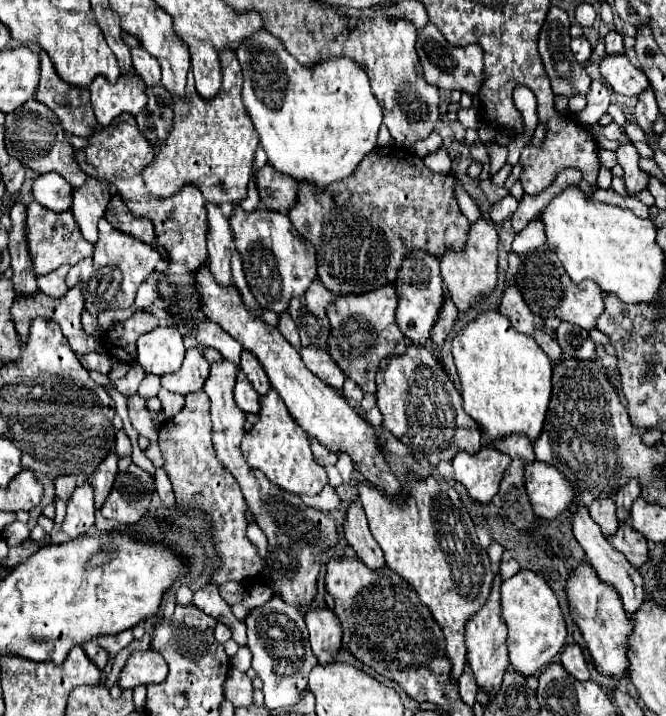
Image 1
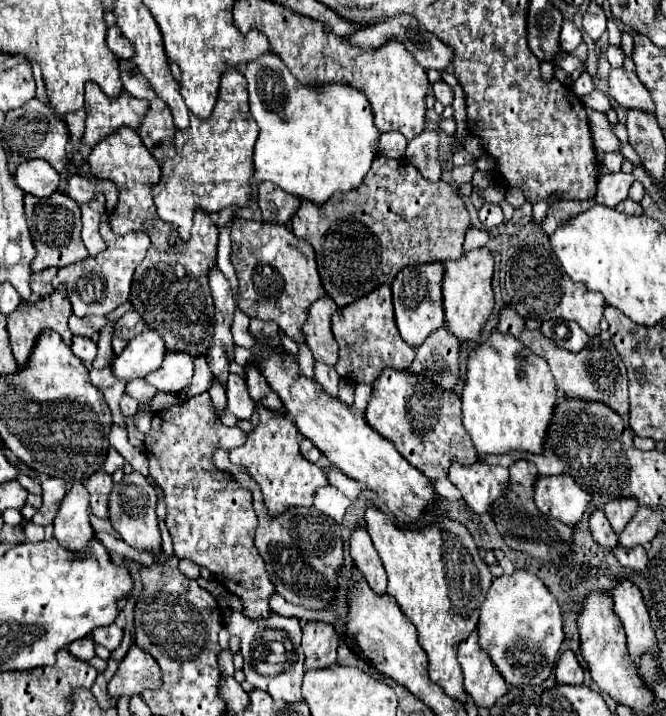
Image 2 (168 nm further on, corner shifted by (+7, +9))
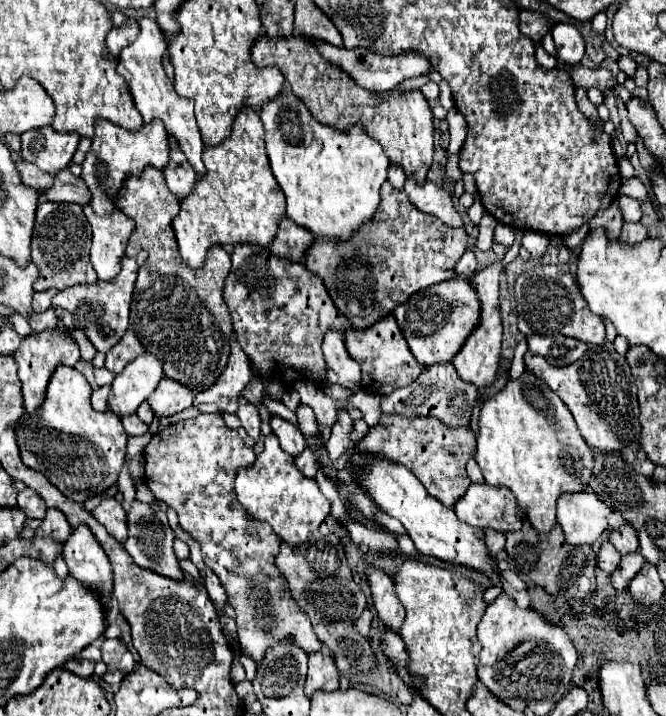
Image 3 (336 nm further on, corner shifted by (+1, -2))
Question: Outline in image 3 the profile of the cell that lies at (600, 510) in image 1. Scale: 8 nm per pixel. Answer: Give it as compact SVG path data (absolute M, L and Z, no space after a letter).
M610 541L602 543L600 551L598 551L598 567L604 571L604 573L612 573L620 563L620 553L618 549L614 549L614 545Z

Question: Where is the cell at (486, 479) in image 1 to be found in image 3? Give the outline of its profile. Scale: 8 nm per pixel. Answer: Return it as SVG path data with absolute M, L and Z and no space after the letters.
M470 485L468 491L454 505L456 515L472 527L492 527L508 533L522 527L522 513L514 493L508 487Z

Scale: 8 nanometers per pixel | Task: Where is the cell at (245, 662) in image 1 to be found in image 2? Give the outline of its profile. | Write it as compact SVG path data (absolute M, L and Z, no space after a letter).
M224 650L218 656L218 668L222 672L222 676L234 676L234 664L232 664L232 652Z

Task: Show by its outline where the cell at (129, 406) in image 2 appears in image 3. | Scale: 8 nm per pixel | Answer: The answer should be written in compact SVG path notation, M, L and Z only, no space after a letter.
M136 413L122 417L122 423L124 423L124 429L128 435L144 435L148 431L148 425L144 421L140 421L140 417Z

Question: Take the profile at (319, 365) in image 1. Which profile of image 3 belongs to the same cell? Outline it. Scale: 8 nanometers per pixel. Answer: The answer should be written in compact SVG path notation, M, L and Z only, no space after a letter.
M338 409L338 419L332 425L332 435L326 443L328 455L332 461L336 461L340 455L344 455L352 447L352 419L346 409Z

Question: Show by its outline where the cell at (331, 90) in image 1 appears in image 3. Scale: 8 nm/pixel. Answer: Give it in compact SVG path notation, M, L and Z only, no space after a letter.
M284 87L276 99L262 105L260 119L266 131L266 149L272 175L286 195L286 215L298 225L306 227L314 237L348 239L366 219L370 219L380 203L380 187L386 181L386 169L390 165L380 143L368 135L362 123L354 123L350 129L336 129L324 125L312 117L302 99Z

